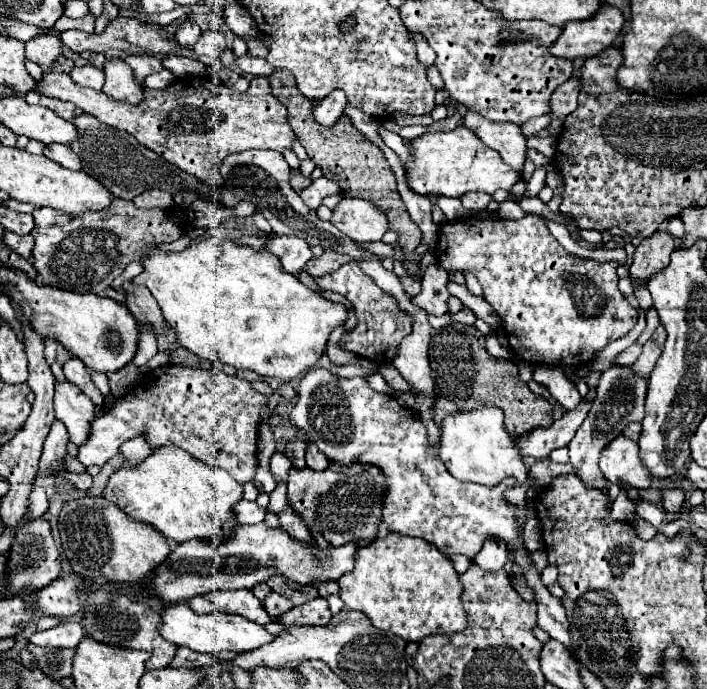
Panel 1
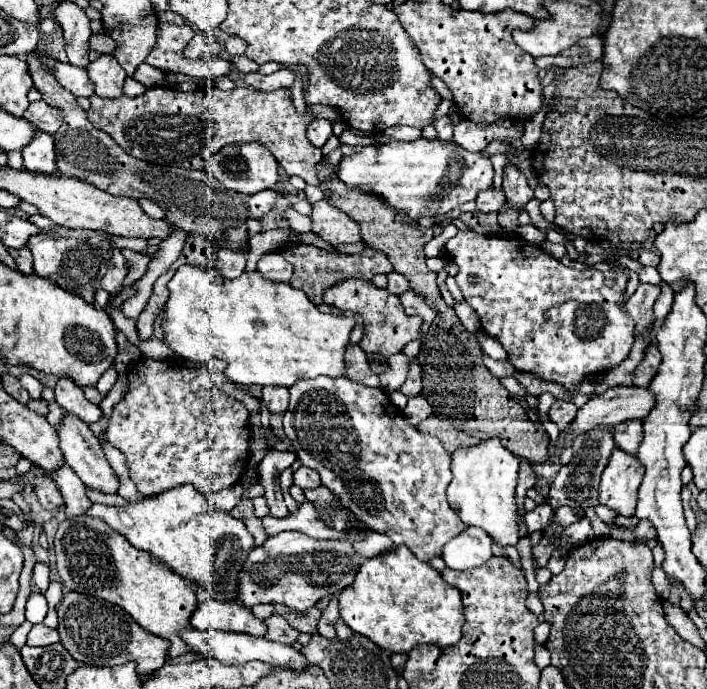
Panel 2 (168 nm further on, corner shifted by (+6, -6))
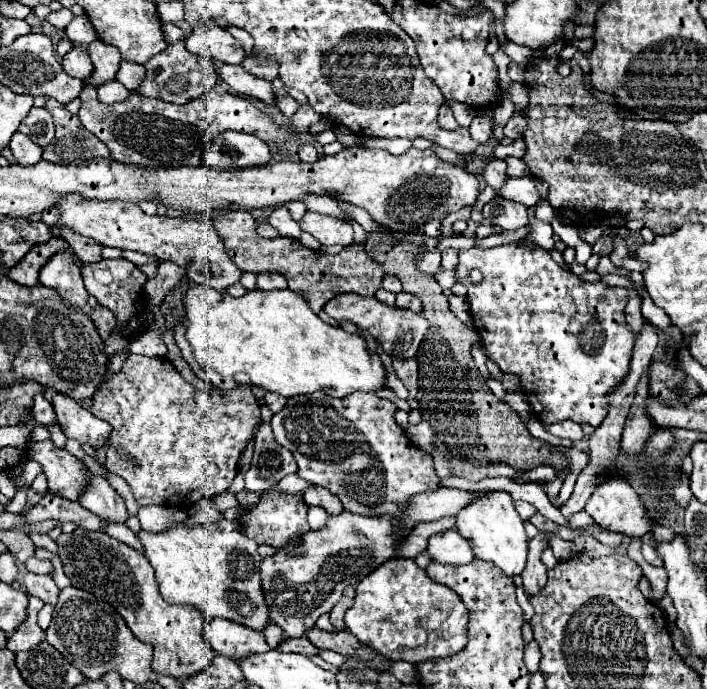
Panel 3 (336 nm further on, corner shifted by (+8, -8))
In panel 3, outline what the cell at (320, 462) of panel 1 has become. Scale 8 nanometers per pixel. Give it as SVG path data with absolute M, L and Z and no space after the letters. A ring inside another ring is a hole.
M310 487L304 491L304 501L306 505L318 505L322 509L326 509L330 515L340 515L344 511L344 507L340 505L340 499L332 493L328 493L328 489L324 487Z

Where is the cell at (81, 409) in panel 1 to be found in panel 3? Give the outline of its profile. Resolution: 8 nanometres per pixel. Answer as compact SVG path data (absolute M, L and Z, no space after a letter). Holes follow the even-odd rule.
M90 475L90 485L80 495L80 505L104 521L126 523L128 511L122 497L98 475Z

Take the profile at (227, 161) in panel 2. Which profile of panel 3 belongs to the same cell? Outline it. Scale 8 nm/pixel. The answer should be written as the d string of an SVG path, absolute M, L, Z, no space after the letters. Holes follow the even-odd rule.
M236 131L220 133L220 137L214 137L212 145L208 145L202 157L202 163L222 171L248 165L266 165L268 161L270 149L262 139Z

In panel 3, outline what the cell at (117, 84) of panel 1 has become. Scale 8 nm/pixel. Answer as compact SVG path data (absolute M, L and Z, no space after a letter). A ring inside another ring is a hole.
M100 39L92 41L88 45L88 55L94 63L94 73L92 77L88 79L88 83L92 85L102 85L104 81L112 81L116 77L116 71L118 71L118 65L120 65L120 51L114 47L114 45L108 45Z

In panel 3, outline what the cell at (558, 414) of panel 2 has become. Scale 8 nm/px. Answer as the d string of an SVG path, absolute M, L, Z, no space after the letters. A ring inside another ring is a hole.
M562 421L562 423L554 423L554 425L544 425L544 429L550 431L552 435L556 435L556 437L570 439L572 443L584 439L582 427L578 423L574 423L574 421Z

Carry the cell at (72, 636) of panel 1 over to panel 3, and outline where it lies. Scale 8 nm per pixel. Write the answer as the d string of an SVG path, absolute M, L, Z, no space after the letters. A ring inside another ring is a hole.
M29 596L29 604L27 608L28 619L8 637L6 645L12 653L18 651L28 651L32 647L36 647L42 639L44 639L44 631L37 625L37 615L44 603L36 597Z

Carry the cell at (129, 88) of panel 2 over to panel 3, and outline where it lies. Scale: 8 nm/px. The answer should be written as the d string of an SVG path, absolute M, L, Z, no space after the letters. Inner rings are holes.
M108 81L98 87L98 101L102 103L118 103L118 101L124 101L128 95L130 91L118 81Z

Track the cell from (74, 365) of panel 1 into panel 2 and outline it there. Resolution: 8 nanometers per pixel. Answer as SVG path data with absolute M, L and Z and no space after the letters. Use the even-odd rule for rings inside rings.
M62 377L62 379L56 383L54 391L56 391L56 401L62 405L62 409L78 415L78 417L80 417L82 421L86 421L86 423L92 423L92 421L98 421L98 419L100 419L100 415L102 415L100 407L94 405L94 403L90 403L90 401L84 397L82 389L80 389L72 379Z

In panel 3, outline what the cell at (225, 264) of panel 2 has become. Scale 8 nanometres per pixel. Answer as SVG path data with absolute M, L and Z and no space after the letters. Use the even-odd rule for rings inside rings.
M68 195L66 201L62 199L56 205L62 213L60 223L72 227L76 233L94 239L104 247L116 249L130 249L140 251L144 255L156 257L158 261L172 261L184 267L188 279L198 285L208 285L216 291L224 291L228 285L238 283L242 271L230 261L226 255L224 243L216 231L214 221L208 217L204 219L190 219L190 217L160 217L160 215L146 215L140 211L138 205L130 201L86 201L76 195Z

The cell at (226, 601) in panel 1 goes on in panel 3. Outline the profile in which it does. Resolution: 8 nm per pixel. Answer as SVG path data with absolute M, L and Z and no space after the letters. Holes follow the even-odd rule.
M212 619L208 623L206 641L212 647L214 653L220 653L228 659L244 659L248 655L270 651L270 645L266 643L264 635L260 631L246 629L244 625L224 621L224 619Z

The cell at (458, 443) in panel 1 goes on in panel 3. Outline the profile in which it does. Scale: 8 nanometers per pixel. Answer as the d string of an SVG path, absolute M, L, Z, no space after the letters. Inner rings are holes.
M506 491L488 493L486 499L476 499L456 515L456 529L472 545L476 559L492 561L508 577L520 575L528 557L528 535L524 531L524 521L514 509L512 497Z

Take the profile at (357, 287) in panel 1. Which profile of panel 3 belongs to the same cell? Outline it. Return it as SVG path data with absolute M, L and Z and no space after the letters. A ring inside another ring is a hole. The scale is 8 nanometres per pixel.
M356 293L336 295L332 301L324 305L324 311L336 321L350 321L356 327L366 329L382 345L382 349L394 359L412 359L418 353L418 347L428 331L428 321L422 315L412 313L408 309L388 307L380 303L376 297L360 297Z

